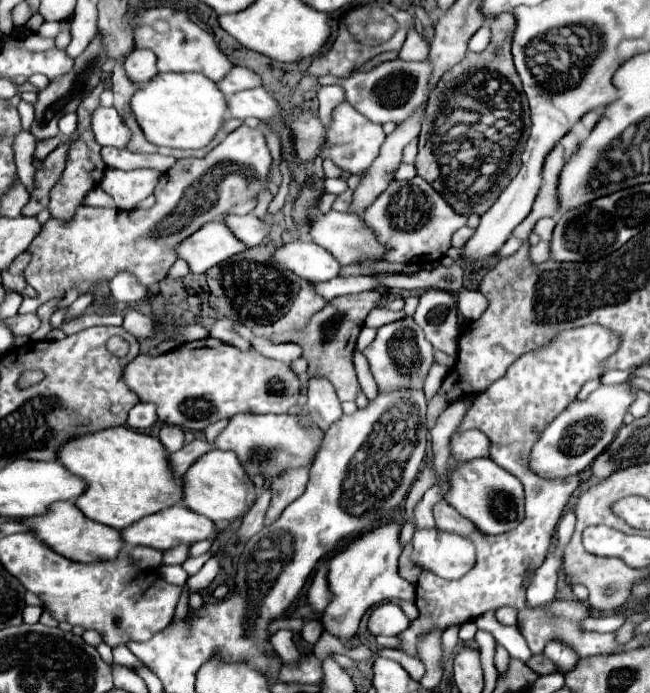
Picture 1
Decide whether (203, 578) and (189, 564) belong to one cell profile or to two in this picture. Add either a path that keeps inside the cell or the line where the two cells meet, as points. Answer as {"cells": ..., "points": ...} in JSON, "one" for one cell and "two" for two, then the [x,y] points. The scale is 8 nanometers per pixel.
{"cells":"two","points":[[189,576],[195,575],[206,564],[206,561],[209,561],[214,556]]}

